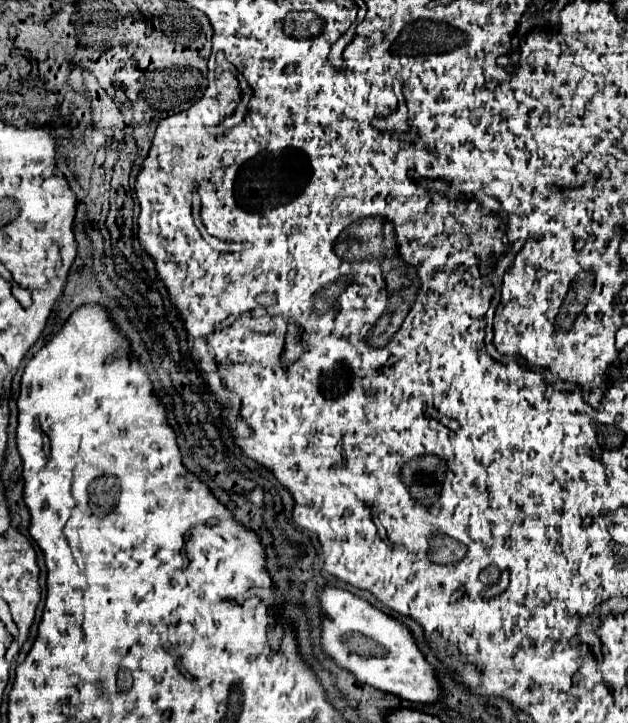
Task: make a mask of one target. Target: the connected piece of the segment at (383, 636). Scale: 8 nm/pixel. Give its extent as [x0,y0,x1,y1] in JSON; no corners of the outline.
[319,588,443,704]

